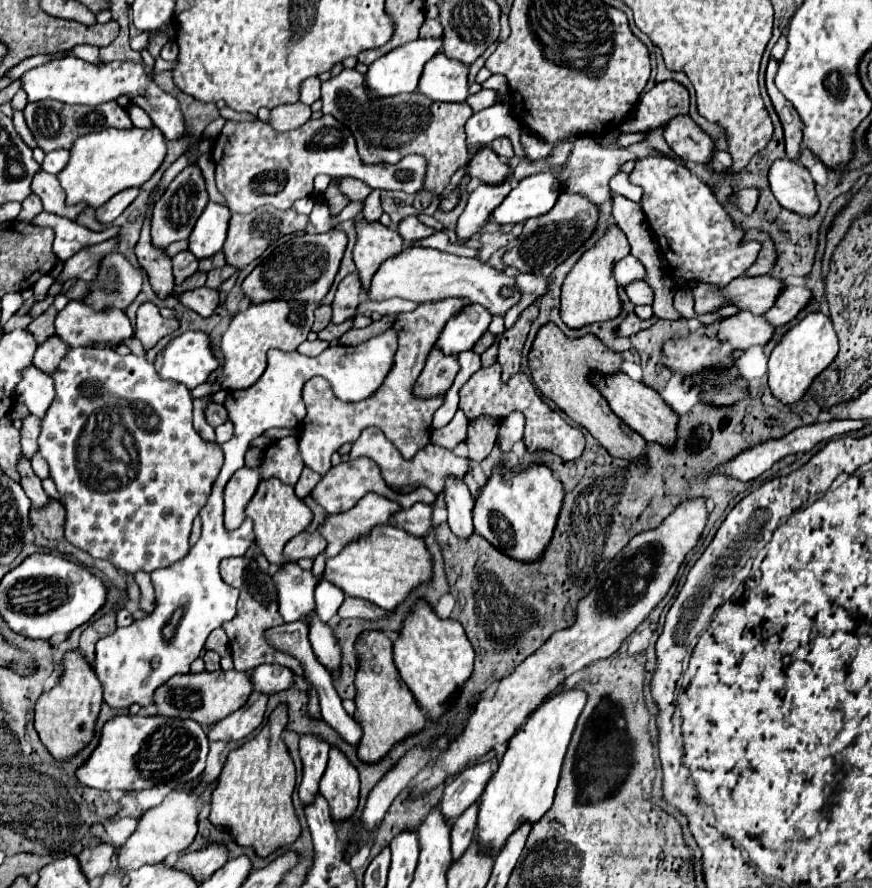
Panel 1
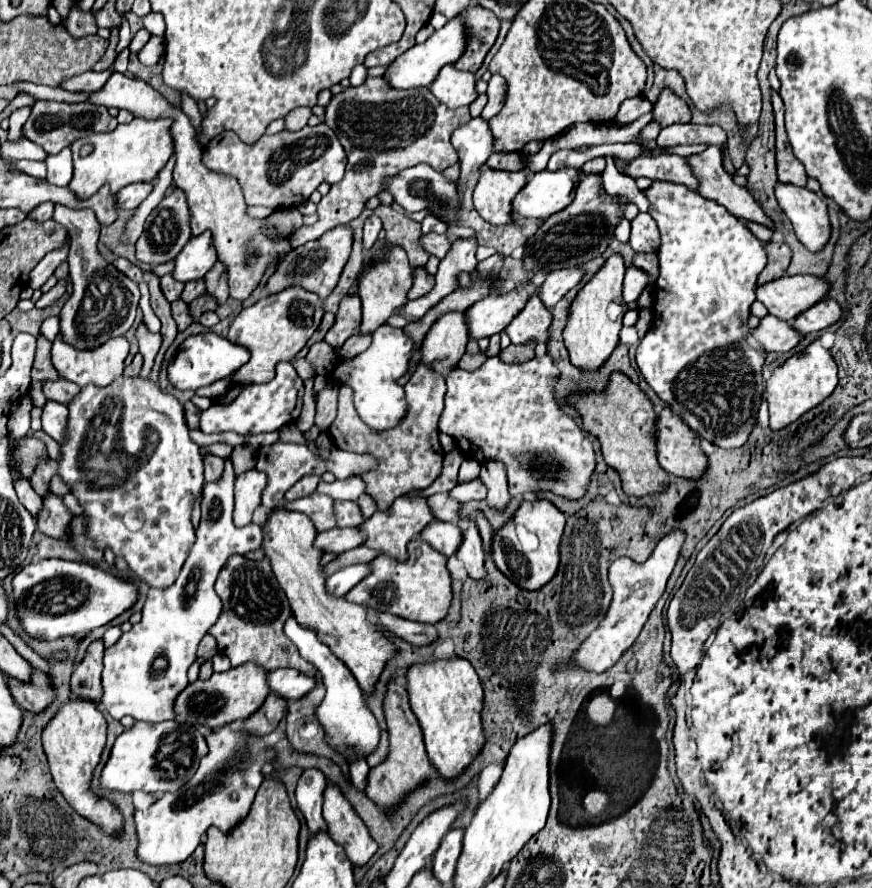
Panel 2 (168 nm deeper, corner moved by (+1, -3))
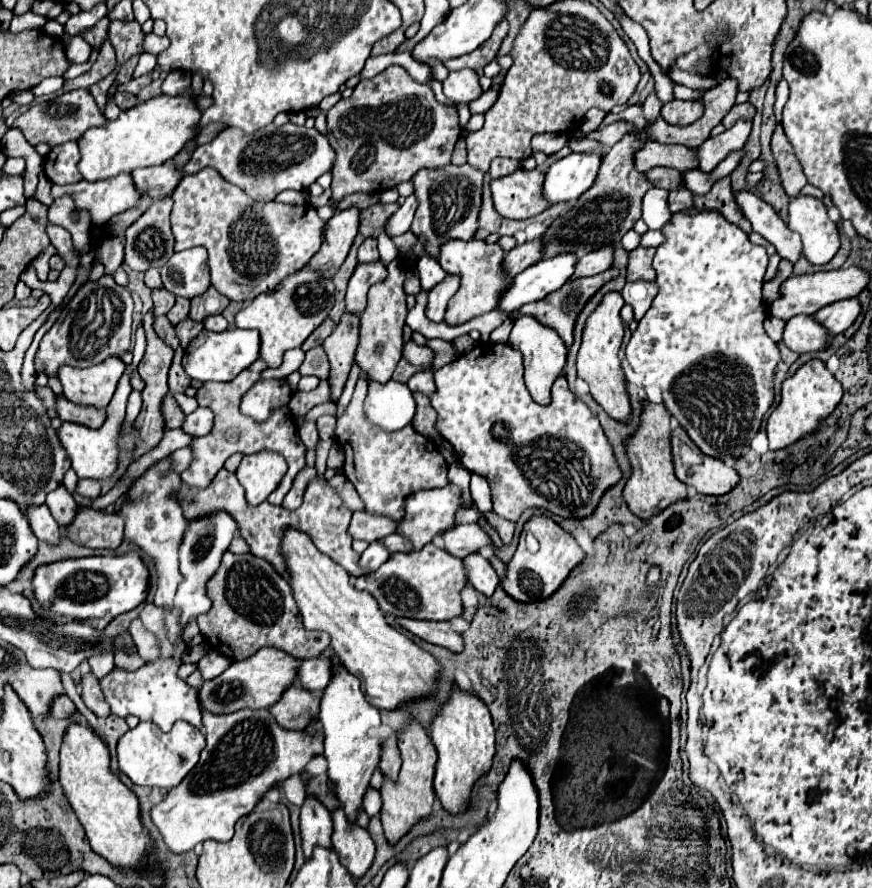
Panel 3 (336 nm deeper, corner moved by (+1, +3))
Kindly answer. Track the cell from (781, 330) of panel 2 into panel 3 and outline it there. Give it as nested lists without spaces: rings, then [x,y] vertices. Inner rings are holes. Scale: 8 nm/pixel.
[[[798,315],[786,323],[784,343],[796,353],[824,351],[832,343],[832,335],[810,315]]]

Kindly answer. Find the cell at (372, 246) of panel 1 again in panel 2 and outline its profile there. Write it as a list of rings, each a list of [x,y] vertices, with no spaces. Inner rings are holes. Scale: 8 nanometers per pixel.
[[[390,245],[390,251],[386,251],[386,259],[382,263],[370,263],[370,267],[362,267],[362,273],[358,277],[358,295],[362,299],[362,333],[372,333],[376,327],[386,323],[390,315],[394,315],[394,309],[406,303],[406,293],[412,285],[412,267],[408,263],[406,251],[400,245]]]

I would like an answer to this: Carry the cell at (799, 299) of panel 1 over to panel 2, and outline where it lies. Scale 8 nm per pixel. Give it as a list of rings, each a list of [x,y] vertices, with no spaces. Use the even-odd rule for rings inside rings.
[[[826,297],[818,303],[814,303],[814,307],[808,307],[808,311],[804,311],[802,315],[798,315],[798,319],[792,321],[792,327],[798,333],[812,333],[812,331],[824,331],[826,327],[830,327],[832,323],[836,323],[842,315],[840,305]]]

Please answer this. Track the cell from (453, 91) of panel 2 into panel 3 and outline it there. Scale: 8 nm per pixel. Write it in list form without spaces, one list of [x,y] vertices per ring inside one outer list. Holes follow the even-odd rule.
[[[472,69],[452,71],[442,85],[444,85],[444,95],[456,103],[472,103],[482,95],[478,75]]]

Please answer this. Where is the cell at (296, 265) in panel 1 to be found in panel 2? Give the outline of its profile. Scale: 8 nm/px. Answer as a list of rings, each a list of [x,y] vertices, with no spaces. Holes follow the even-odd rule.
[[[346,225],[334,227],[328,233],[324,233],[322,239],[308,241],[308,243],[292,249],[288,255],[284,255],[278,261],[274,275],[268,279],[268,283],[266,283],[268,293],[278,293],[278,291],[284,291],[286,287],[302,287],[306,291],[320,295],[320,299],[326,299],[338,283],[340,271],[348,261],[350,249],[352,249],[352,231]]]

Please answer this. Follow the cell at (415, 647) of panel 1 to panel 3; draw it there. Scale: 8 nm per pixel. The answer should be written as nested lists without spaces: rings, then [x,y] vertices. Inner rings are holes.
[[[454,689],[452,699],[442,707],[442,711],[432,723],[430,739],[438,751],[434,793],[442,803],[444,811],[448,811],[450,815],[464,813],[470,807],[470,793],[474,783],[490,771],[496,753],[490,711],[476,695],[470,695],[462,689]]]

